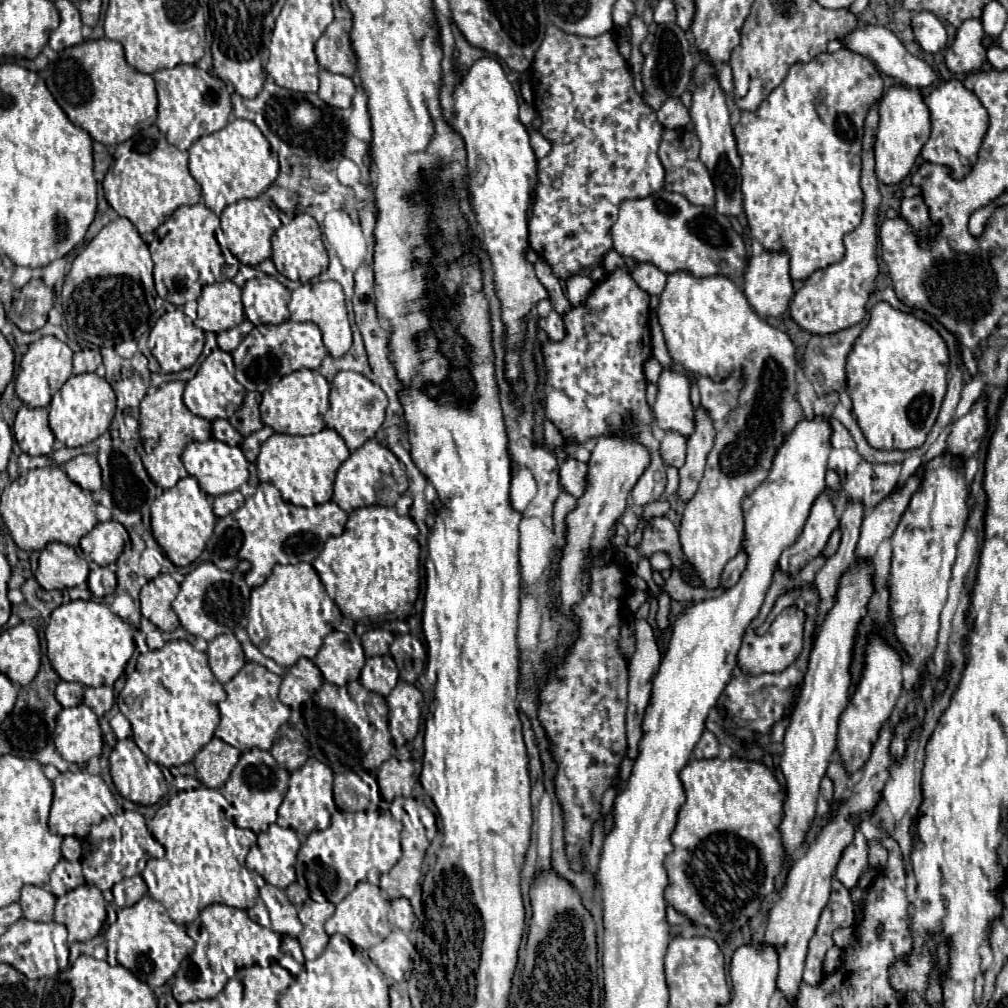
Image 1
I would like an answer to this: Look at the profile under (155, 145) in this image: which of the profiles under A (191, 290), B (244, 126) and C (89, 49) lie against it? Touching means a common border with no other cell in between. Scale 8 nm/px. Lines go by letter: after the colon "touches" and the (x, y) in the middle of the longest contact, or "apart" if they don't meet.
A: touches (174, 210)
B: touches (193, 176)
C: touches (134, 134)

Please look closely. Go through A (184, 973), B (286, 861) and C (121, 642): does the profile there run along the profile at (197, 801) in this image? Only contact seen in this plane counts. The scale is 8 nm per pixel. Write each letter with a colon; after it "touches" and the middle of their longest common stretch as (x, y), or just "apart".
A: touches (216, 903)
B: touches (246, 856)
C: apart

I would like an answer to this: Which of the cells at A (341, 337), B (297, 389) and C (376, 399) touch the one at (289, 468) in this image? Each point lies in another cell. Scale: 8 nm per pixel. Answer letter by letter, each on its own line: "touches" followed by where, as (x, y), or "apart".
A: apart
B: touches (300, 434)
C: touches (339, 436)

